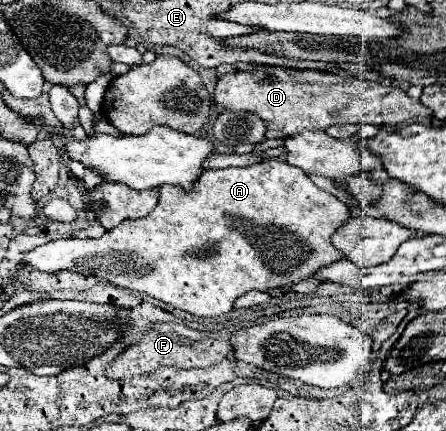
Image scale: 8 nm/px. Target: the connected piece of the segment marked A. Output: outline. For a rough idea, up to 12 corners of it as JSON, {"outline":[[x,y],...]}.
{"outline":[[269,158],[37,246],[193,316],[341,260],[349,208]]}

